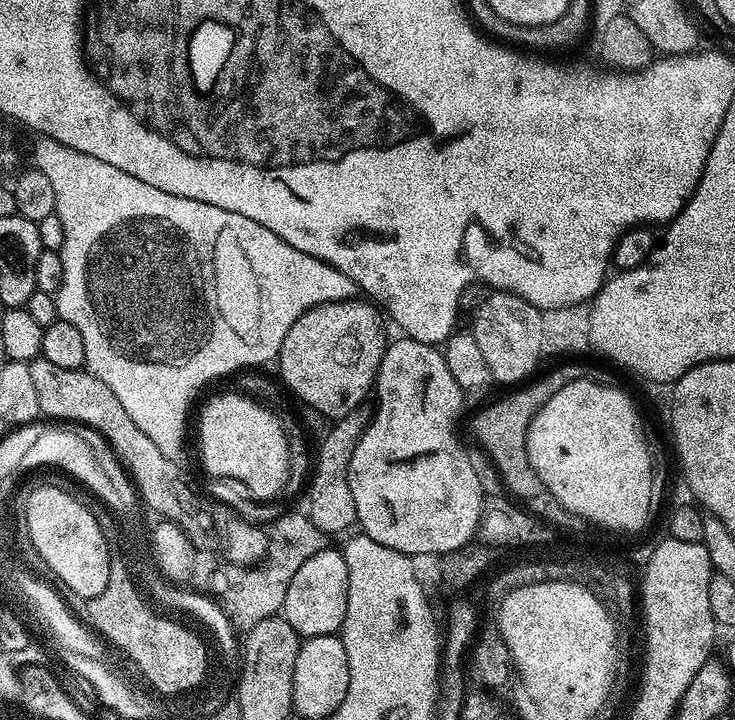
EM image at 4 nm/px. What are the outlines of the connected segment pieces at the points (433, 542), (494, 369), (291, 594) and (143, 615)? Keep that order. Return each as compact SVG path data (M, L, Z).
M399 338L387 345L380 369L376 375L374 385L374 400L376 396L376 412L371 413L368 425L364 428L362 438L358 438L358 446L354 446L354 454L350 458L348 477L350 478L350 494L354 494L354 510L356 511L356 524L361 528L363 535L374 538L374 542L382 542L382 546L390 546L390 550L398 550L407 556L418 554L443 555L445 552L458 550L463 544L471 541L477 535L480 527L481 508L484 504L485 493L480 493L480 476L472 465L466 449L460 445L456 437L456 419L460 416L460 407L466 400L465 393L460 391L458 382L450 375L450 366L446 366L444 353L439 347L423 344L417 340Z
M503 290L493 291L486 302L482 302L480 308L475 310L470 330L474 338L478 338L478 347L481 348L486 366L490 366L490 374L497 385L519 385L533 375L531 372L536 367L541 367L538 352L542 316L541 308L526 302L521 296Z
M323 548L318 554L306 558L306 562L298 566L298 574L294 574L288 583L282 615L301 638L337 635L346 618L348 571L343 551L336 549L335 552L334 548Z
M120 560L110 562L110 574L112 588L102 590L102 594L87 601L87 623L112 648L121 648L136 663L138 672L148 672L152 675L152 680L155 680L160 688L172 691L173 688L184 688L196 683L204 668L204 654L200 644L193 639L193 631L181 631L179 627L172 627L172 623L164 623L149 615L140 604L140 600L137 600L132 585L128 583Z

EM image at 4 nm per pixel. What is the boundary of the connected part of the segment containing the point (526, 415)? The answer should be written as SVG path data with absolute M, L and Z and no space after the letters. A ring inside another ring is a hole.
M564 364L561 368L546 373L541 380L533 379L509 391L512 392L509 396L504 396L501 400L486 405L473 418L472 432L476 435L477 442L484 447L484 452L492 459L492 464L496 467L501 482L513 492L508 491L517 501L530 502L539 492L545 491L544 483L538 478L534 466L530 466L530 454L528 453L528 431L534 414L538 414L538 410L546 402L550 402L550 398L554 398L554 394L558 394L562 386L575 380L603 381L604 379L603 370L595 368L592 364Z

